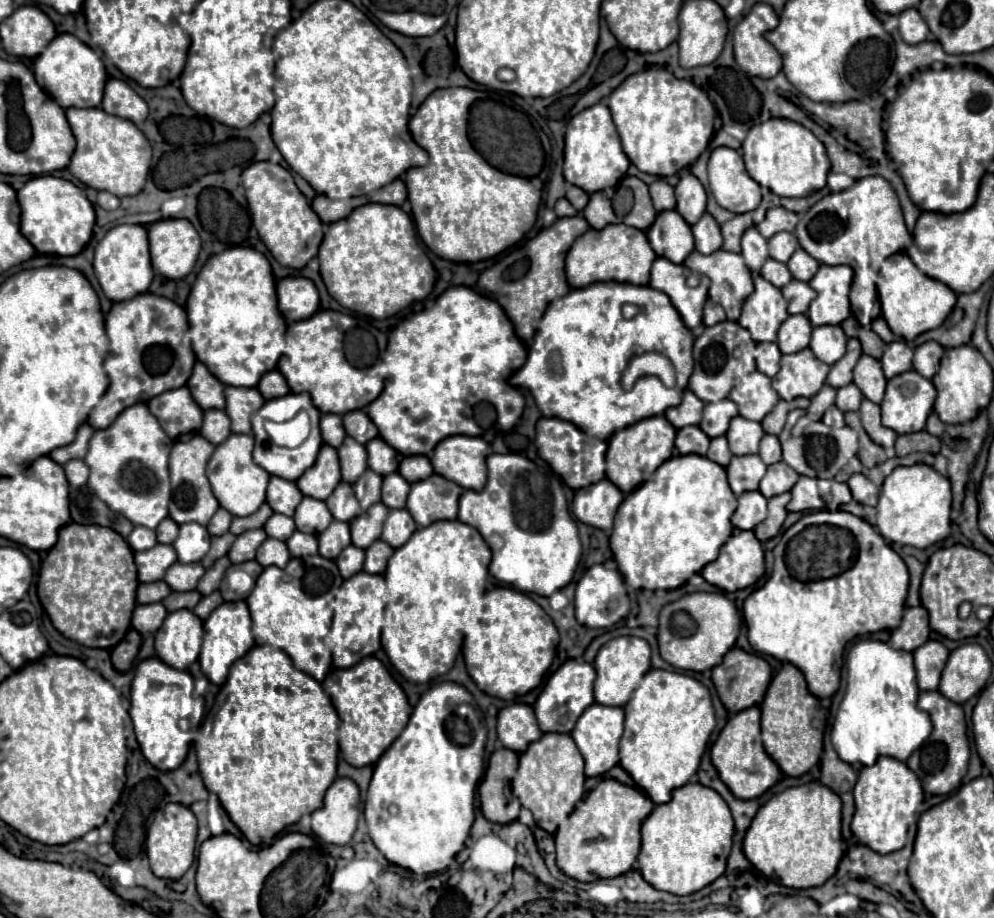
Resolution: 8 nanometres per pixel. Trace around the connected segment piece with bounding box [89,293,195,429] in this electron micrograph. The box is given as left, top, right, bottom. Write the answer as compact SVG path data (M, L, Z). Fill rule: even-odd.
M141 293L133 299L113 303L111 310L103 313L103 321L105 321L105 329L107 329L107 333L111 337L111 345L113 345L105 359L105 371L113 383L109 385L109 389L105 391L105 395L101 397L97 407L89 413L89 425L93 429L107 429L107 425L111 425L111 421L115 421L115 417L129 405L149 401L151 397L157 397L159 393L163 393L167 389L183 387L187 383L187 379L191 377L191 369L195 365L193 351L187 349L189 355L185 355L185 351L181 349L183 331L187 329L187 313L183 307L179 307L175 301L171 301L167 297L159 297L153 293Z

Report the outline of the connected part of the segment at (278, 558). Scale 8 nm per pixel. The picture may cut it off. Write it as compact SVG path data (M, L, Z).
M265 539L263 545L257 549L257 561L263 565L263 567L269 567L269 565L277 565L277 567L283 567L287 565L287 561L291 559L291 553L287 549L287 545L279 539Z

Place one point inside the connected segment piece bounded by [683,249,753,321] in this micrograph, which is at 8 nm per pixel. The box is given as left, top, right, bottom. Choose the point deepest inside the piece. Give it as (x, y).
(731, 283)

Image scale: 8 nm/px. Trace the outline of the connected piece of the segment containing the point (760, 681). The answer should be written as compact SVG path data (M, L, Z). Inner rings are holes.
M733 647L727 657L723 659L721 665L713 667L713 683L715 683L715 689L725 705L725 709L729 713L739 713L747 707L753 707L753 705L761 705L763 697L765 697L765 691L769 687L769 681L771 681L771 667L769 663L759 657L759 655L751 655L747 651L743 651L741 647Z

